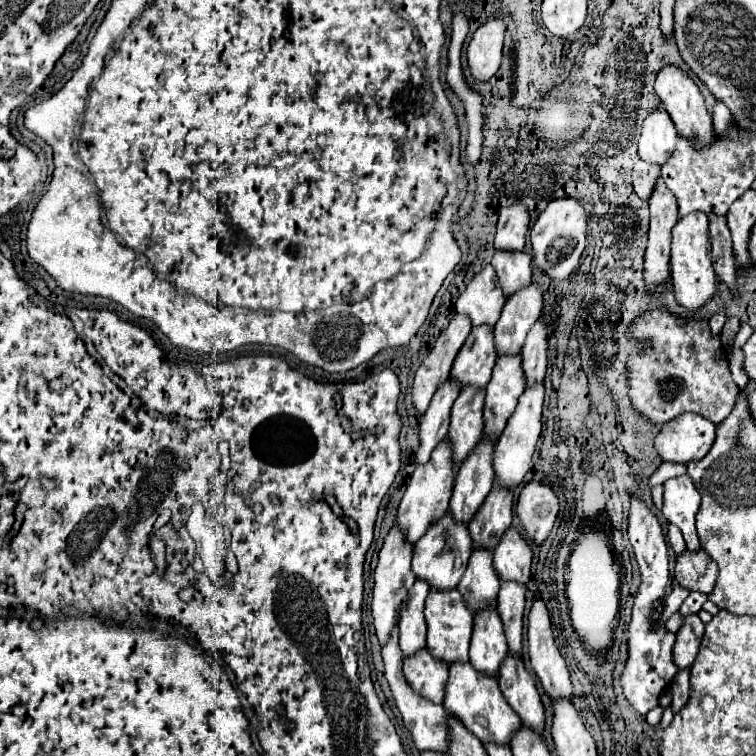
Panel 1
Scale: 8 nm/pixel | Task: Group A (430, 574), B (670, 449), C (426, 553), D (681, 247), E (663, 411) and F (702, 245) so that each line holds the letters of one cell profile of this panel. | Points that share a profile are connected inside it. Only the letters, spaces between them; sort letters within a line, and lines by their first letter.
A C
B
D F
E

